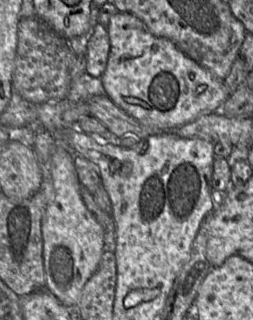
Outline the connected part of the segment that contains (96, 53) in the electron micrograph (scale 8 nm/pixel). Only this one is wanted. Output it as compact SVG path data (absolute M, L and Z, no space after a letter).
M96 21L86 41L86 72L92 77L100 78L106 69L109 52L108 31Z

